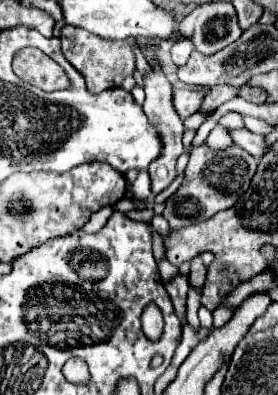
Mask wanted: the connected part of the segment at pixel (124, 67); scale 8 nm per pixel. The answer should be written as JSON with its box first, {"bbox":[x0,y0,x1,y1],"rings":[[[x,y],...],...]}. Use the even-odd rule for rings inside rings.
{"bbox":[59,25,139,87],"rings":[[[65,25],[59,33],[61,39],[61,51],[67,57],[67,61],[79,71],[83,73],[85,81],[89,83],[89,79],[97,79],[99,75],[105,79],[107,75],[111,75],[113,79],[113,87],[121,87],[123,79],[127,75],[133,75],[135,71],[135,49],[139,47],[137,39],[125,39],[125,41],[107,41],[101,39],[85,29],[75,29],[71,25]]]}

